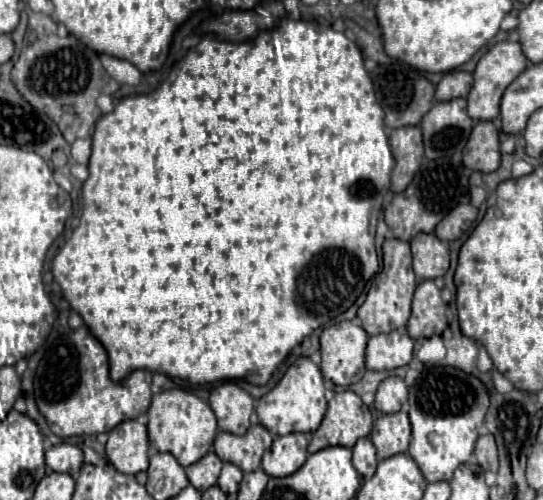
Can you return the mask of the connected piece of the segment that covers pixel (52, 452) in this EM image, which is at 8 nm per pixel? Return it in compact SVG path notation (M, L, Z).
M58 444L46 452L46 466L54 472L66 472L76 478L82 464L84 464L82 450L74 444Z

